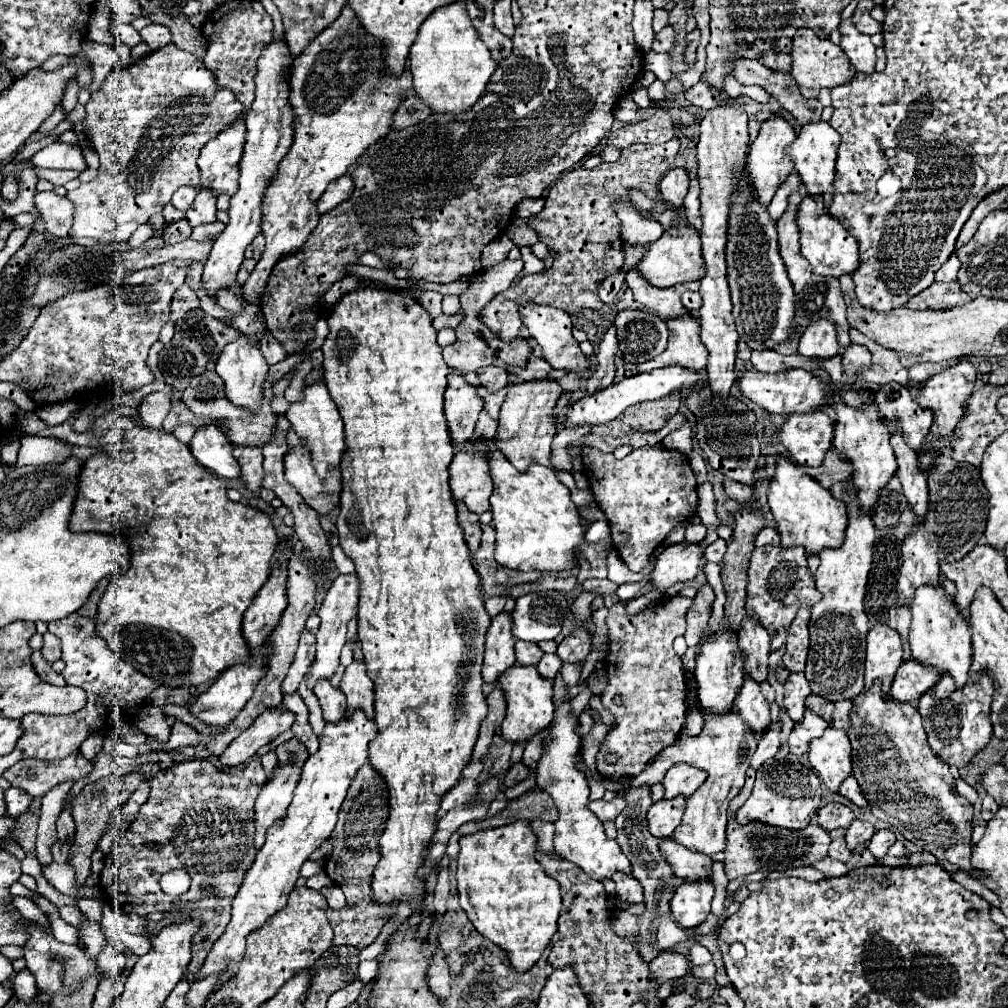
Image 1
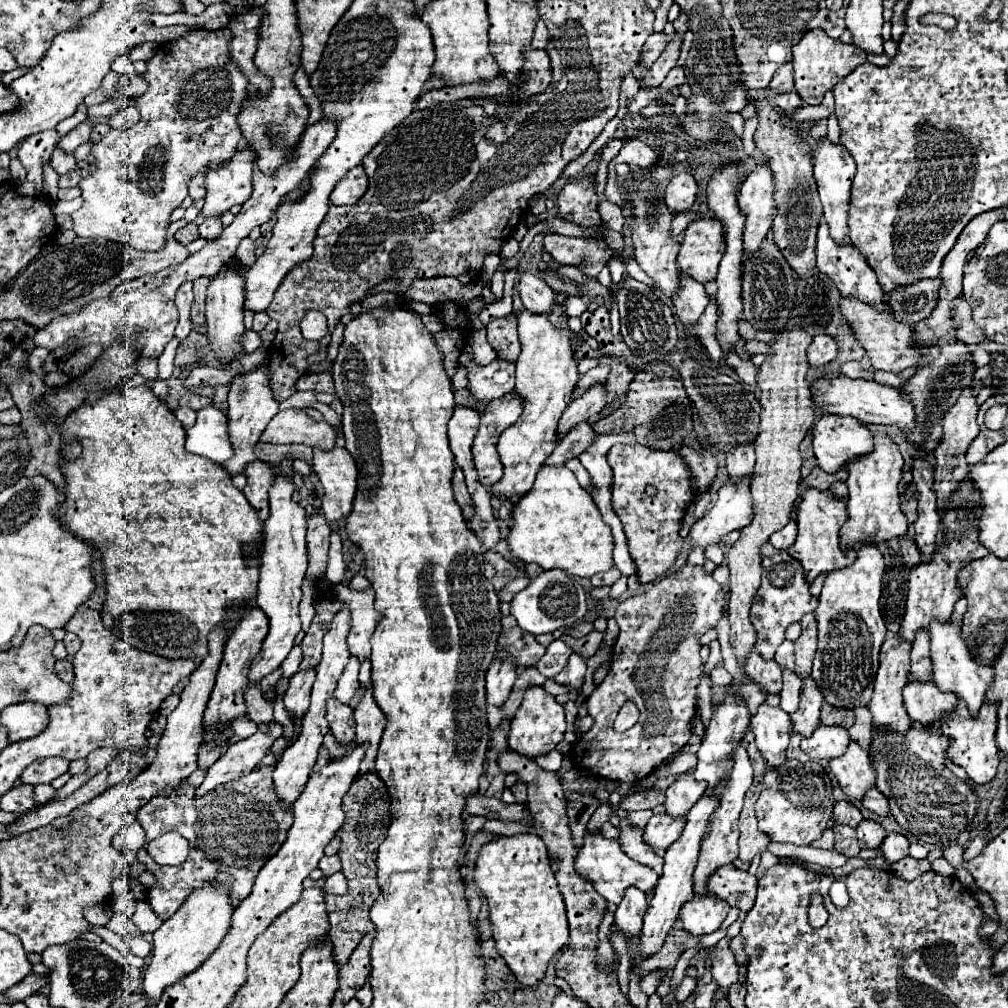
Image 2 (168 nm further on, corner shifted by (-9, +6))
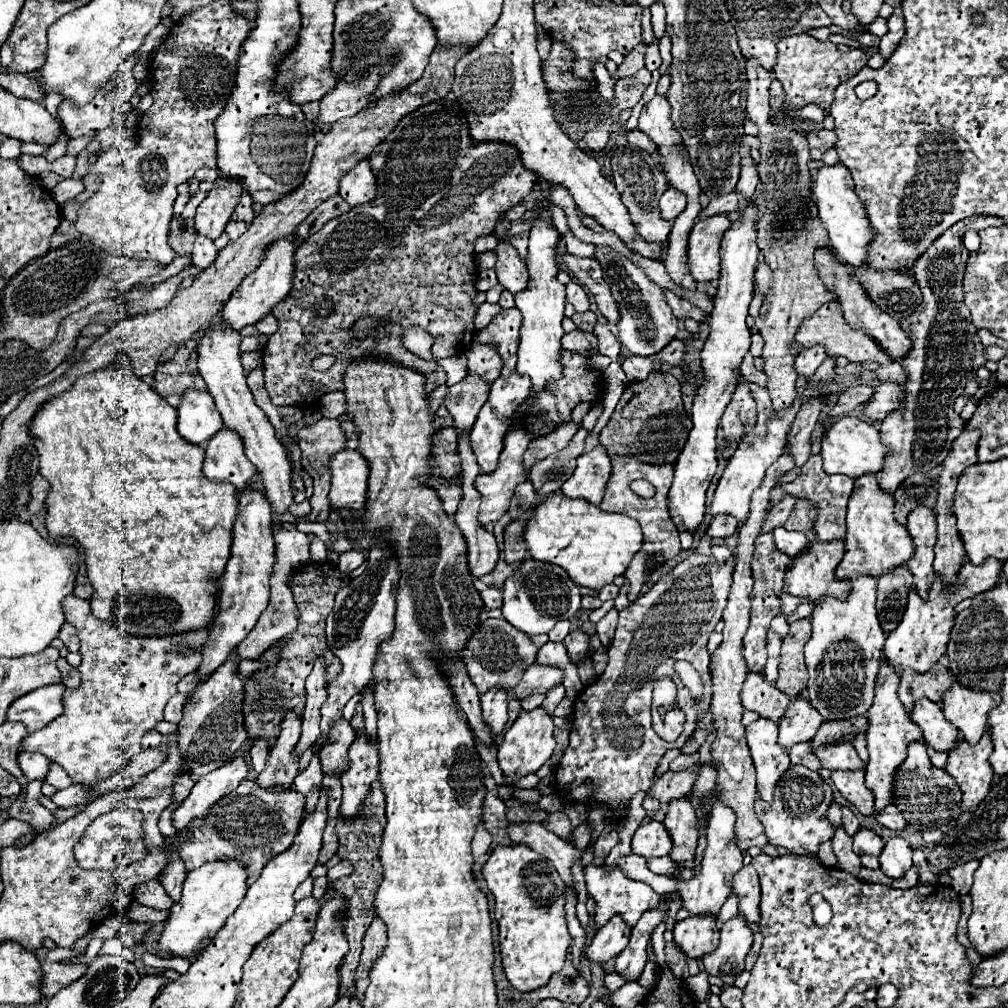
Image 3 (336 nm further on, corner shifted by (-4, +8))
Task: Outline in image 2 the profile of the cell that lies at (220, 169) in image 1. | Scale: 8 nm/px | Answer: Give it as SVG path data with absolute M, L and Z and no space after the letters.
M236 151L230 163L206 173L206 203L204 217L222 217L234 205L242 205L252 193L254 151Z

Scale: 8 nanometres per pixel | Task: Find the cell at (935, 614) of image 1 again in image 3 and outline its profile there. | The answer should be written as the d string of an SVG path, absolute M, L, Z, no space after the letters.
M953 679L953 685L945 691L945 701L943 701L943 713L945 717L961 731L963 739L969 741L971 745L975 745L983 731L987 729L987 713L993 709L993 705L997 705L1001 701L999 693L995 691L975 691L975 689L969 689L965 685L961 685L957 679Z

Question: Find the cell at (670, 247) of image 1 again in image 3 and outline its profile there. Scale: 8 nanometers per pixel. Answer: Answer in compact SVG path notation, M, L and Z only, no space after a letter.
M713 215L693 225L687 245L687 265L695 281L713 281L719 277L719 245L729 225L727 215Z

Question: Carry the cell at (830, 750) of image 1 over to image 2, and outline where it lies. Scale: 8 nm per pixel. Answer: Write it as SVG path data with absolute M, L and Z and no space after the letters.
M854 741L842 757L830 761L830 769L838 779L842 791L856 801L862 801L866 797L866 791L872 789L876 783L874 767L868 753Z

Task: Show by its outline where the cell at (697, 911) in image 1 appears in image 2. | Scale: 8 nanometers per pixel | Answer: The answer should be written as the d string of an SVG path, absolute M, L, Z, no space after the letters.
M694 895L690 903L684 903L680 921L690 935L702 937L720 929L722 921L728 915L728 909L730 905L716 895Z

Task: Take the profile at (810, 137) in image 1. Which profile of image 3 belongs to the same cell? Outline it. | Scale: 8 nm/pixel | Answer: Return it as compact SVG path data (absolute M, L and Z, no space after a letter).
M843 163L837 165L823 165L817 171L815 179L815 201L819 207L819 219L823 227L829 233L831 239L831 249L837 253L841 261L845 261L851 267L859 267L865 263L865 247L873 239L873 229L867 221L867 213L863 209L863 203L855 195L853 189L853 179L849 169L845 169Z

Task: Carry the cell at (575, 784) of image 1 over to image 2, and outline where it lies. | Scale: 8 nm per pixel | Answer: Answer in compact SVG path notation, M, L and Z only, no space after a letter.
M596 831L594 835L586 833L586 841L584 841L584 847L578 851L578 857L576 857L576 871L580 877L584 877L586 881L590 881L594 885L594 889L608 901L612 903L620 903L622 897L624 897L624 891L628 887L638 887L640 891L644 891L646 895L654 893L654 887L658 883L658 875L656 871L652 871L650 867L644 867L640 863L636 863L634 859L630 859L620 843L616 839L604 839L600 835L600 831Z

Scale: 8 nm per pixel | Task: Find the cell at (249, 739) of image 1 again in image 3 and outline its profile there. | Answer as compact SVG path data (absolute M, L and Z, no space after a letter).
M233 757L233 761L227 761L225 765L221 765L221 769L215 769L213 773L199 777L189 797L173 813L175 829L187 831L193 819L205 817L207 809L213 803L217 803L223 795L237 789L237 785L247 777L247 769L249 767L243 757Z

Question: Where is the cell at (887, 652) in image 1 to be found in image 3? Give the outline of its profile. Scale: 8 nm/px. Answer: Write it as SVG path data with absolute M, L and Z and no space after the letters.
M881 659L877 685L875 685L875 701L867 713L867 719L869 719L869 727L867 727L869 761L865 767L865 783L875 795L875 811L881 811L885 805L891 803L893 775L905 759L907 745L911 741L921 741L921 737L923 737L921 729L917 729L917 725L909 719L909 715L905 713L905 707L899 701L897 685L899 685L899 673L885 659Z

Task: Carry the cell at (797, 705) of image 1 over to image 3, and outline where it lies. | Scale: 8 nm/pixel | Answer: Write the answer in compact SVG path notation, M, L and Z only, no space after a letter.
M803 695L793 697L789 709L785 711L785 717L779 721L779 743L785 749L791 749L801 741L811 741L821 721L823 717L809 705Z

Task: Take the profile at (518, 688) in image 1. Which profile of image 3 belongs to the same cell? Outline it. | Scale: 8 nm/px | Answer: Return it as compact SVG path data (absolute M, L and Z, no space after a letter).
M535 707L531 711L519 711L519 717L511 725L511 729L505 733L503 743L497 747L497 761L507 777L507 785L513 785L517 777L523 777L527 773L535 773L553 753L555 749L555 739L553 739L553 717L545 713L543 707Z

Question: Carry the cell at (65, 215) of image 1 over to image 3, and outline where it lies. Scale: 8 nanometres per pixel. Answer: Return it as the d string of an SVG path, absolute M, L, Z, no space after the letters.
M65 179L65 181L61 181L59 185L55 185L55 187L51 189L51 195L53 195L53 199L61 205L61 203L73 199L75 195L79 195L83 189L85 189L85 187L83 187L81 179Z

